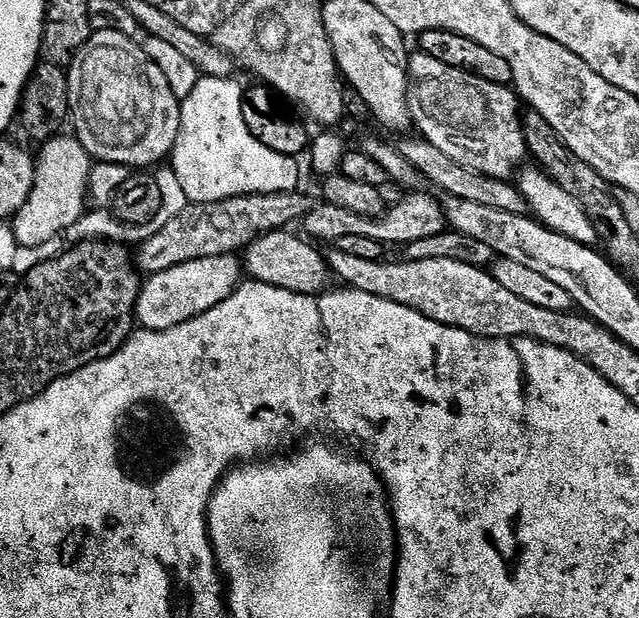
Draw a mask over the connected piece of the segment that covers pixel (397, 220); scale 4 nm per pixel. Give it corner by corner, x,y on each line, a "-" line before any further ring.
407,192
402,195
406,197
400,198
395,205
393,202
379,217
356,215
353,211
344,211
344,207
336,207
335,205
315,204
311,208
310,214
304,218
307,233
305,236
318,243
321,243
320,241
337,243
340,239
345,239
347,235
360,235
367,239
376,239
384,247
390,247
390,245
405,247
420,239
440,235
447,228
446,214
443,213
437,196
435,198
429,197
428,194
422,192

